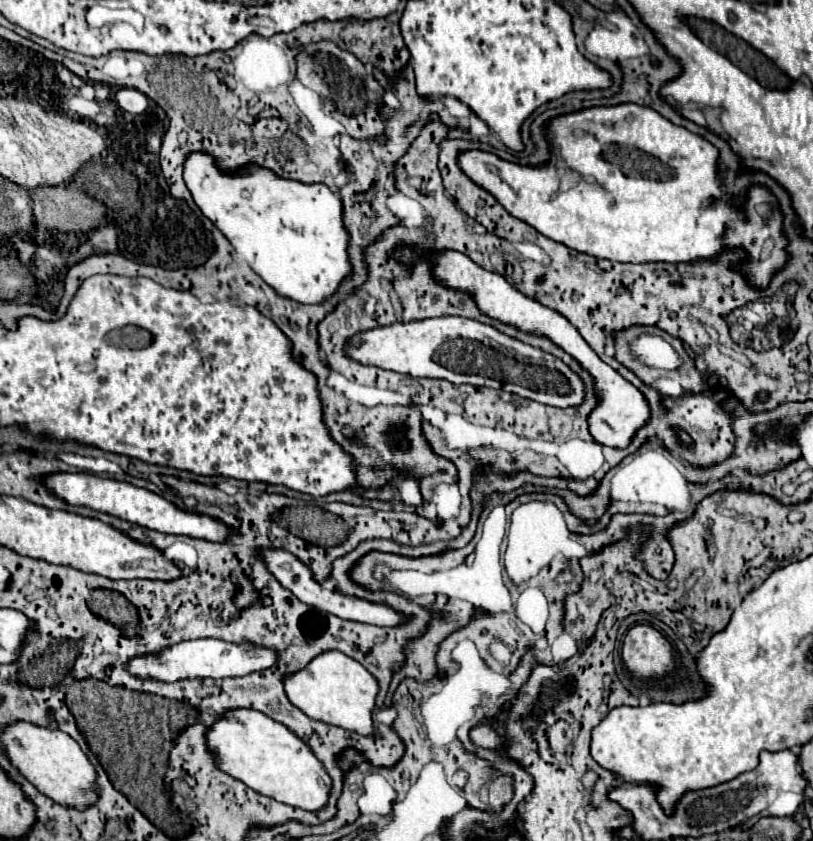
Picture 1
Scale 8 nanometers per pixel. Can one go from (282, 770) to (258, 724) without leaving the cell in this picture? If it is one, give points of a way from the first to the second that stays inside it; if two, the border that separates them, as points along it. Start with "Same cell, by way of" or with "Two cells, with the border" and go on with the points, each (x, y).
Same cell, by way of (266, 747)

